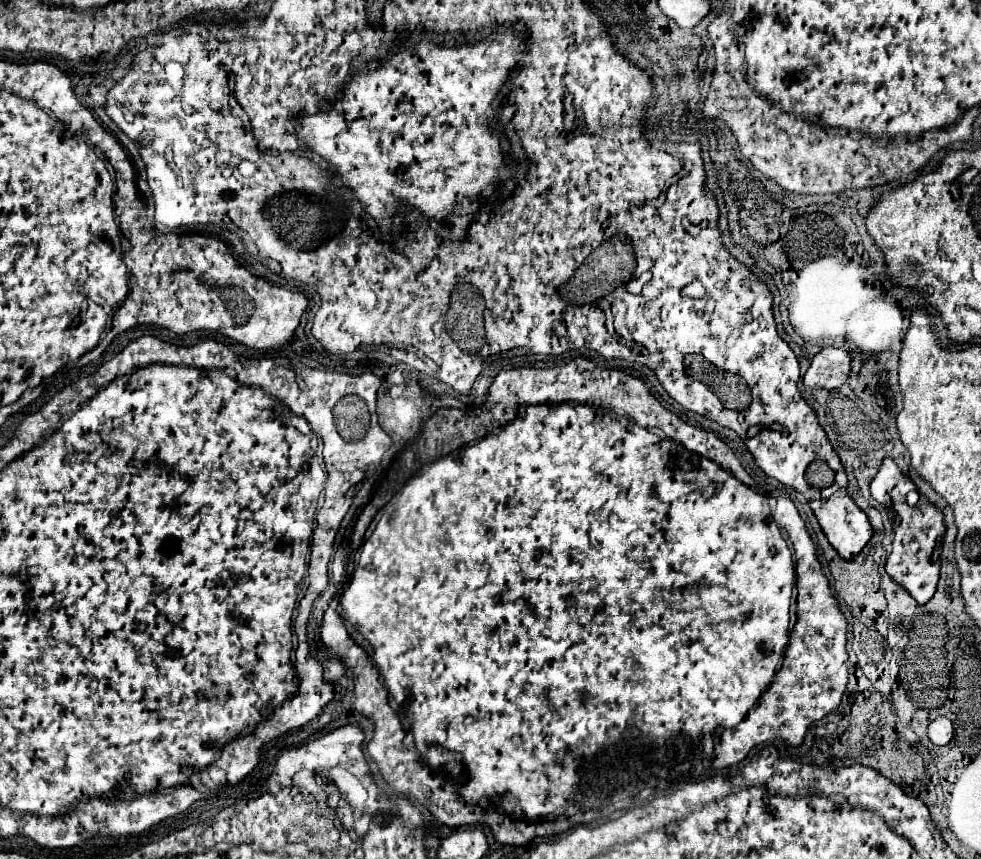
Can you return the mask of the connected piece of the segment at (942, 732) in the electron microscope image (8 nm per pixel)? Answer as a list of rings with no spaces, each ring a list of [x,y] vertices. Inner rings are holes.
[[[948,717],[934,719],[928,727],[928,737],[934,745],[948,745],[952,739],[952,733],[954,733],[954,727],[952,727],[952,721]]]

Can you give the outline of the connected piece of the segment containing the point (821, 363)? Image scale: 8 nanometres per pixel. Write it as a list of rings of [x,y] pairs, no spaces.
[[[824,347],[814,359],[804,375],[804,387],[824,387],[836,389],[844,385],[850,377],[850,355],[844,349]]]

